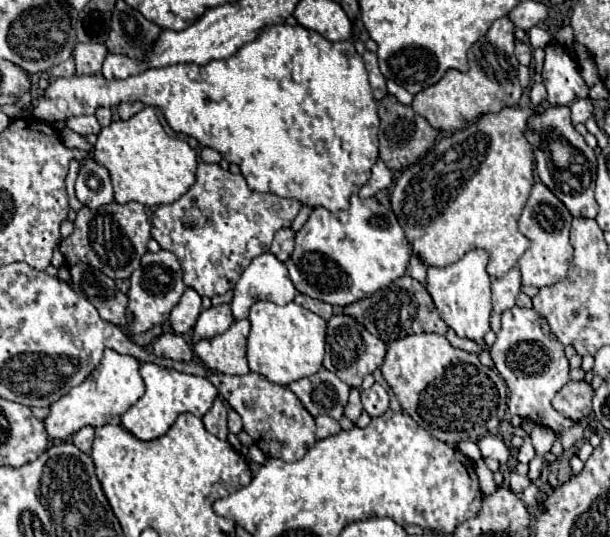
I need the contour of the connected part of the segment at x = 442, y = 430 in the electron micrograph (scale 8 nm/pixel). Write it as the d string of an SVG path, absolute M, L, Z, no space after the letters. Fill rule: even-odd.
M411 334L395 340L387 350L381 372L401 402L401 408L429 434L447 444L457 444L461 440L477 442L481 436L495 434L507 412L507 386L499 388L491 380L489 368L479 362L477 354L453 348L441 334Z

